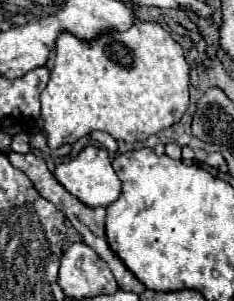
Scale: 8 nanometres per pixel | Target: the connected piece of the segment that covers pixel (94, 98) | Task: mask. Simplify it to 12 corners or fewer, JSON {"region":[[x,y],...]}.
{"region":[[159,22],[61,32],[41,92],[49,148],[147,140],[189,106]]}

